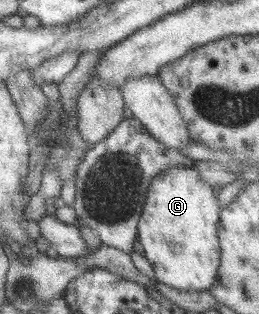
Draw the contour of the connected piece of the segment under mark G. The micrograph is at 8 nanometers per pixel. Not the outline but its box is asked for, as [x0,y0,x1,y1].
[139,166,225,292]

